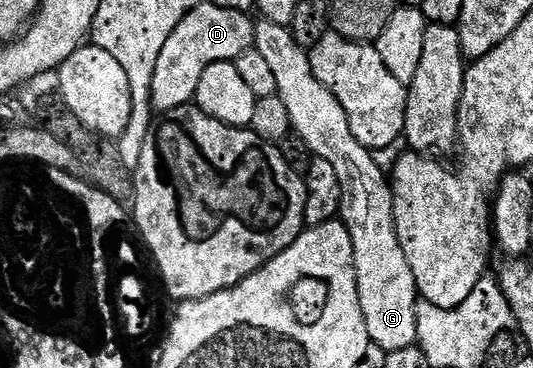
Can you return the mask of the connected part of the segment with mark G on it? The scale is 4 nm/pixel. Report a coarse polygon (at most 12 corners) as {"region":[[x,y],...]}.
{"region":[[259,21],[293,133],[336,164],[371,343],[418,342],[396,194],[287,27]]}

